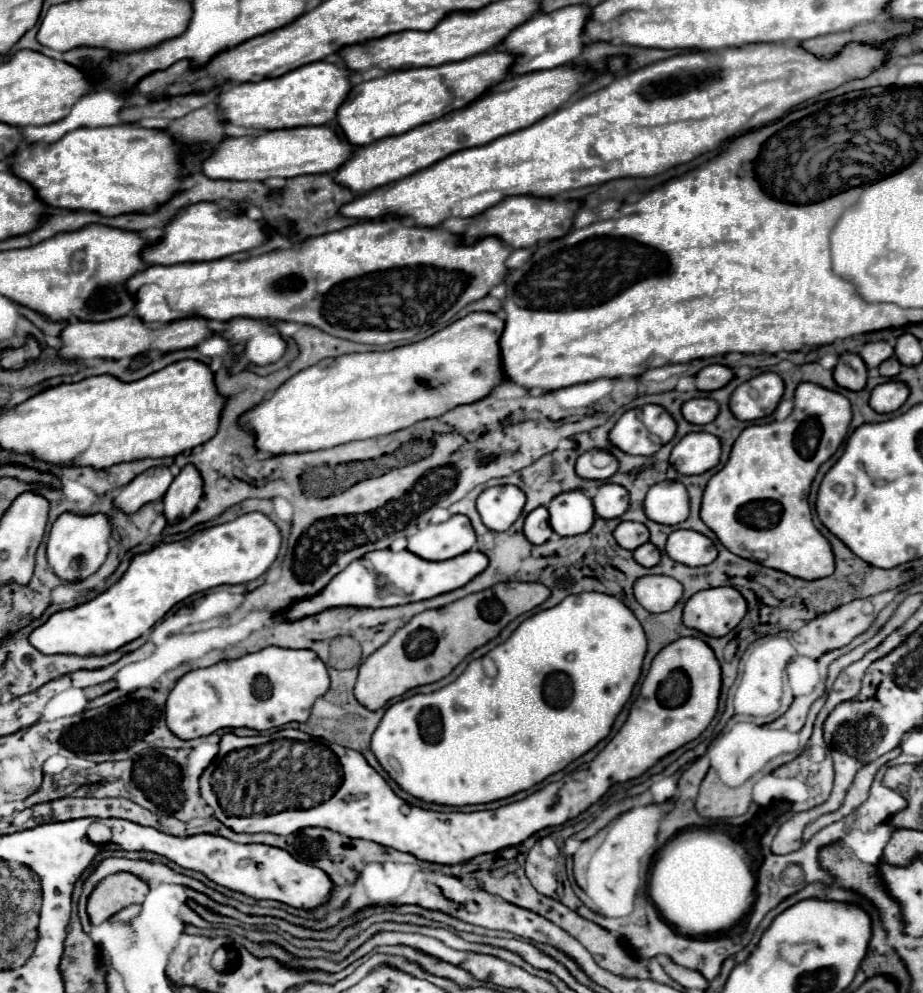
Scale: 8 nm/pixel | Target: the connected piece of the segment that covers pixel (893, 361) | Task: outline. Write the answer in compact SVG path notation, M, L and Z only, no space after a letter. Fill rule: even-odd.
M891 356L891 358L887 358L885 362L879 364L879 374L881 376L887 376L887 378L893 378L893 376L899 374L899 368L901 368L899 360L895 356Z

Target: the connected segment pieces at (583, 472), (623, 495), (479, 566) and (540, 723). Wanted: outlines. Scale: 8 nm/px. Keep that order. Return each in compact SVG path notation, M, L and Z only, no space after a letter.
M585 452L585 454L581 454L581 456L577 458L577 474L579 474L581 478L607 480L607 478L611 478L611 476L617 472L617 468L619 468L617 458L615 458L611 464L603 466L603 468L593 466L593 462L591 462L591 452Z
M607 482L607 484L599 486L593 502L595 502L597 516L609 520L609 518L621 516L627 510L627 506L629 506L629 494L627 494L627 490L623 486Z
M375 550L365 554L363 558L351 562L343 572L339 572L329 584L327 590L321 590L315 598L307 598L307 602L295 602L289 606L285 616L289 620L297 620L303 616L319 614L327 608L335 606L365 606L365 608L385 608L385 606L401 606L409 602L427 600L451 590L465 586L471 578L481 574L489 566L489 558L479 550L469 550L459 558L449 558L447 562L427 562L409 550L391 552L391 550Z
M581 592L581 594L571 594L557 606L549 610L541 610L527 620L519 624L519 628L499 646L491 650L491 658L497 666L495 676L487 676L483 670L481 660L469 662L465 672L453 680L451 684L431 692L431 694L415 694L411 698L399 700L389 710L385 712L381 724L377 726L373 740L371 740L371 750L377 756L379 764L385 768L385 772L411 796L421 798L425 802L435 802L435 804L447 804L447 806L465 806L465 804L485 804L493 800L501 800L507 796L513 796L521 790L527 790L539 782L543 782L547 776L563 770L569 762L577 760L585 752L589 752L595 744L599 744L611 730L617 714L621 712L623 704L629 700L633 686L641 674L643 658L647 652L647 640L643 634L643 628L639 626L639 620L635 614L619 602L619 598L609 596L609 594L599 594L599 592Z

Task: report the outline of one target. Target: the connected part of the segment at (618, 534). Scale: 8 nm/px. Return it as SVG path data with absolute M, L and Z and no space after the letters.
M621 522L613 534L617 544L625 550L635 550L649 540L649 530L641 522Z

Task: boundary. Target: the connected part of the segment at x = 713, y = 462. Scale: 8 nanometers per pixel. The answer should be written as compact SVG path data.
M691 432L683 436L673 452L671 464L681 474L703 474L719 464L721 442L709 432Z

